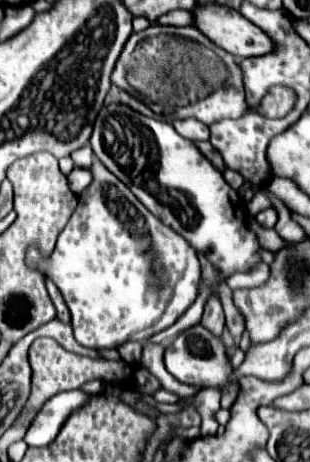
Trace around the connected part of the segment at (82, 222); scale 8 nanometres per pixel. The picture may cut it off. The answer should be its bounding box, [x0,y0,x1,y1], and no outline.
[26,159,200,349]

